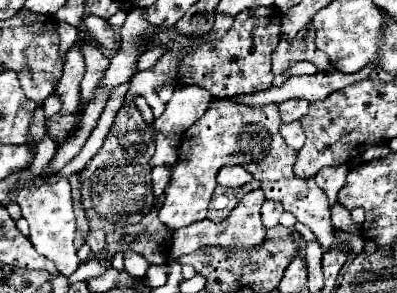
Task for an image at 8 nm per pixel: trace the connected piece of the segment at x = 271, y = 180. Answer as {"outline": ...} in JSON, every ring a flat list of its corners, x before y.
{"outline":[[213,98,197,124,181,136,179,162,173,170,169,186,165,188,163,206,159,208,159,220,169,228,169,232,203,220,211,202,217,172,221,166,239,164,261,182,261,190,267,200,279,200,287,212,295,214,301,224,311,228,323,250,331,250,335,246,335,236,325,192,315,184,315,178,297,178,293,174,297,150,285,144,279,134,279,126,281,116,277,104,249,106,237,98]]}

